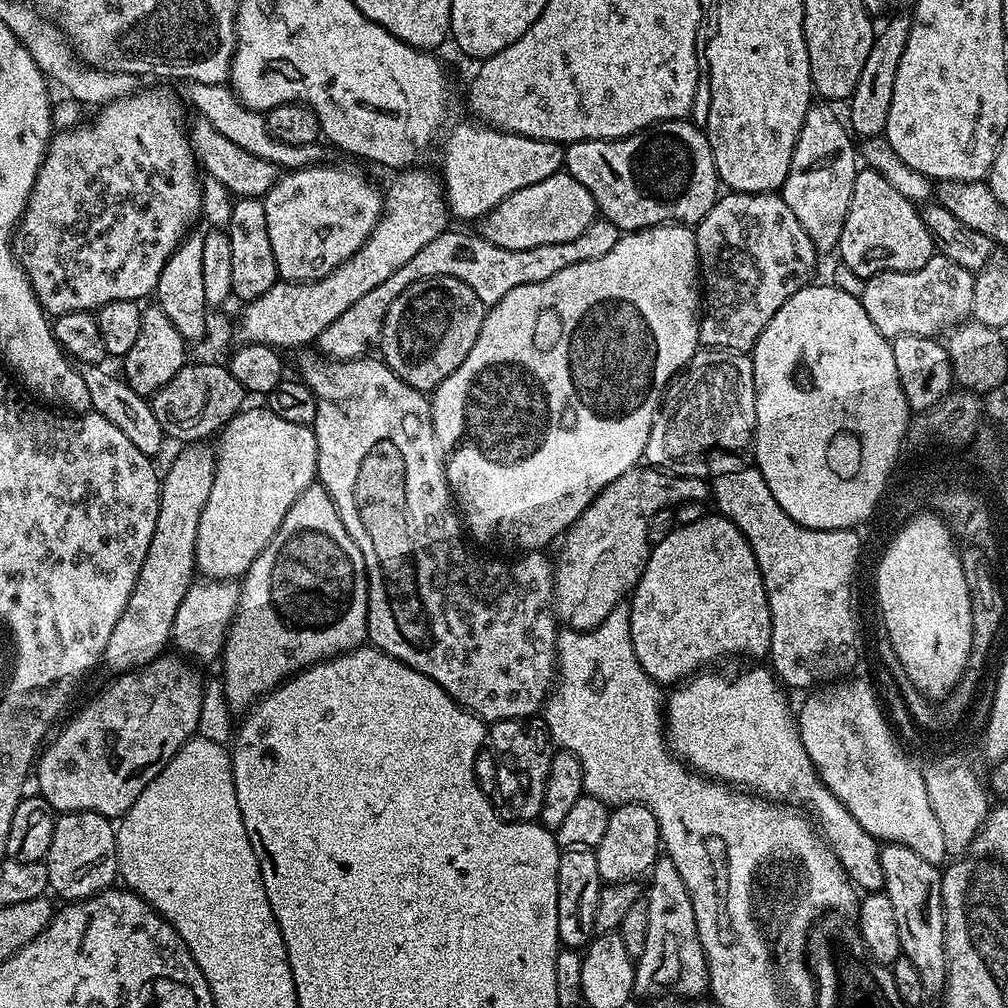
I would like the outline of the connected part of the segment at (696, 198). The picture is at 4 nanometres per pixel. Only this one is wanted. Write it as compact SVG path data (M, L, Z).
M688 118L663 120L661 124L651 124L649 128L621 140L575 140L564 148L564 168L574 179L582 182L586 190L590 190L597 213L614 222L621 233L641 232L644 228L657 228L660 224L695 226L715 206L722 185L705 129L695 128L692 122Z

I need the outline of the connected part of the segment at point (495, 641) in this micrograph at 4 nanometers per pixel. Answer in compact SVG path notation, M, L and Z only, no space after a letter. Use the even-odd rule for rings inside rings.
M313 354L313 356L304 356L301 358L300 372L298 372L299 379L303 380L306 386L310 386L310 390L315 394L316 401L318 402L318 414L316 415L316 420L310 425L312 433L316 435L316 441L318 442L316 480L330 494L330 498L338 510L338 518L342 518L342 526L346 526L346 534L351 534L351 532L356 534L356 532L358 532L358 510L356 510L356 504L358 504L358 502L360 502L364 496L358 496L358 494L362 494L362 490L356 490L356 488L358 488L358 484L360 484L362 480L370 480L370 478L372 478L372 480L374 480L374 478L376 478L376 480L392 480L392 482L396 482L396 486L394 486L394 488L396 488L396 496L400 496L400 494L402 494L402 498L400 498L398 502L402 502L402 506L400 506L400 514L404 514L404 516L400 516L400 520L404 518L404 526L402 526L402 528L404 528L404 534L410 534L410 536L408 536L408 538L406 538L406 536L402 536L402 542L404 542L404 544L402 544L402 546L398 546L398 562L392 562L392 564L394 564L394 572L388 572L388 578L392 580L392 584L398 584L398 586L394 586L394 588L396 588L396 590L394 590L394 600L392 600L392 598L388 598L388 594L382 594L380 586L368 588L367 639L370 641L371 647L379 648L381 652L390 654L394 657L394 659L402 661L402 663L404 663L406 666L410 666L422 674L426 674L426 678L430 678L434 682L438 682L438 686L442 686L442 690L446 690L448 693L450 693L450 695L456 699L457 704L459 704L461 708L464 708L467 712L472 712L485 722L495 722L498 720L522 720L525 718L535 717L537 713L543 709L544 702L547 700L549 692L552 691L554 681L558 675L558 669L556 666L556 634L558 631L558 617L554 611L554 597L552 594L552 574L554 571L553 561L551 559L547 560L547 558L544 557L545 553L540 550L535 552L524 552L523 555L521 555L521 560L487 560L486 557L479 556L478 553L471 552L471 550L468 549L469 541L466 539L466 529L462 523L462 516L453 501L452 489L448 487L448 479L444 474L446 452L445 449L440 447L439 442L436 441L436 435L434 434L434 422L432 421L432 406L429 397L416 388L406 386L406 382L402 382L402 378L398 378L398 374L394 374L394 370L390 370L388 365L384 363L383 359L372 359L373 358L361 358L358 360L330 360L319 354ZM372 470L378 470L378 476L360 476L360 474L372 474Z

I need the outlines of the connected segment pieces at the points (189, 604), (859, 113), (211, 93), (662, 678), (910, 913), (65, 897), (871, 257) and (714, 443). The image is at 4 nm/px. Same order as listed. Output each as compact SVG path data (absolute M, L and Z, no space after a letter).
M197 579L190 586L190 590L186 590L186 598L182 598L182 606L178 606L178 614L174 614L171 643L174 648L176 644L175 651L193 661L212 660L215 656L217 659L224 651L224 643L232 619L236 616L239 601L240 584L236 580Z
M904 14L894 17L881 32L879 29L875 33L870 54L866 54L866 63L862 65L862 74L858 74L858 86L854 86L847 105L846 120L857 137L871 138L884 131L886 117L890 115L890 98L894 98L894 77L898 74L898 62L902 62L902 50L906 50L906 38L910 38L911 25L911 15Z
M188 82L183 85L183 88L183 99L187 101L190 108L190 103L192 103L193 110L197 112L195 115L199 119L210 122L210 126L214 126L214 130L218 130L218 134L223 134L226 138L230 138L230 142L235 142L237 146L242 146L242 150L250 150L252 154L258 154L260 158L266 158L274 162L277 169L308 168L311 164L325 163L325 145L323 143L290 146L286 142L278 142L270 134L265 113L255 112L254 109L247 108L227 83Z
M705 514L698 522L690 522L677 526L662 542L651 545L648 553L648 561L644 567L644 573L630 593L630 638L634 642L634 654L646 670L646 674L661 686L676 686L689 679L711 660L720 660L723 656L764 656L769 655L772 646L772 623L770 622L770 606L766 598L766 590L762 582L762 574L758 570L758 562L746 542L746 538L738 530L734 522L730 522L725 516L719 514Z
M885 843L880 850L884 887L882 891L894 902L894 918L898 921L901 953L914 962L922 977L925 993L943 993L946 978L944 954L944 907L942 906L942 872L916 854L910 846Z
M65 812L57 815L46 863L48 887L61 896L61 901L85 900L97 896L105 888L113 887L118 880L113 821L97 812Z
M861 167L854 178L854 194L842 226L838 256L843 264L867 278L879 272L918 270L930 262L933 254L932 235L926 230L921 209L894 190L878 171Z
M701 347L692 355L691 362L683 369L679 379L665 391L650 430L650 438L646 442L644 460L674 476L715 478L723 472L745 467L753 459L755 443L756 387L751 355L732 352L728 348Z

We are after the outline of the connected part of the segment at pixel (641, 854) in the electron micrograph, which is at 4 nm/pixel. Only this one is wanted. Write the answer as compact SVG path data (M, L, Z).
M624 802L613 807L608 814L606 834L602 834L602 842L594 849L601 881L605 885L635 881L636 876L643 872L645 875L656 863L660 847L660 827L648 807L639 802Z

